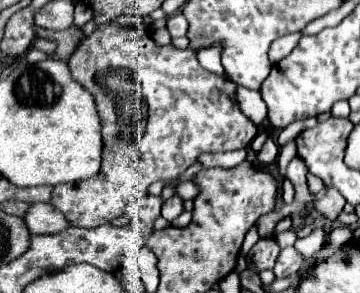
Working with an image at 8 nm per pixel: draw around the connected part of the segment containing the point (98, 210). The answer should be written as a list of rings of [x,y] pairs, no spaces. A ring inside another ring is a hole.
[[[102,24],[98,26],[90,36],[84,36],[80,40],[80,44],[76,46],[76,50],[72,52],[72,56],[68,58],[66,62],[70,66],[70,74],[72,78],[82,84],[96,100],[96,108],[98,108],[98,114],[100,114],[100,120],[102,120],[102,138],[104,138],[104,152],[102,152],[102,172],[90,180],[82,180],[82,182],[76,182],[76,184],[60,184],[54,188],[52,192],[52,200],[50,204],[56,206],[64,218],[72,224],[72,226],[80,226],[80,228],[96,228],[100,224],[108,224],[112,222],[112,218],[118,218],[118,214],[122,214],[122,206],[128,204],[130,200],[138,200],[142,196],[148,194],[148,186],[152,182],[158,182],[158,180],[168,180],[168,182],[174,182],[188,166],[192,166],[200,154],[206,154],[206,152],[228,152],[228,150],[238,150],[238,148],[246,148],[250,146],[250,142],[254,140],[254,136],[258,134],[258,126],[254,122],[248,122],[248,118],[244,118],[244,114],[240,114],[240,106],[236,106],[236,84],[232,84],[230,78],[226,76],[220,76],[220,74],[214,74],[210,70],[204,70],[196,58],[196,52],[192,48],[186,48],[186,50],[180,50],[172,44],[168,46],[160,46],[152,40],[150,32],[140,28],[140,26],[118,26],[118,24]],[[142,98],[146,102],[146,124],[142,128]]]

